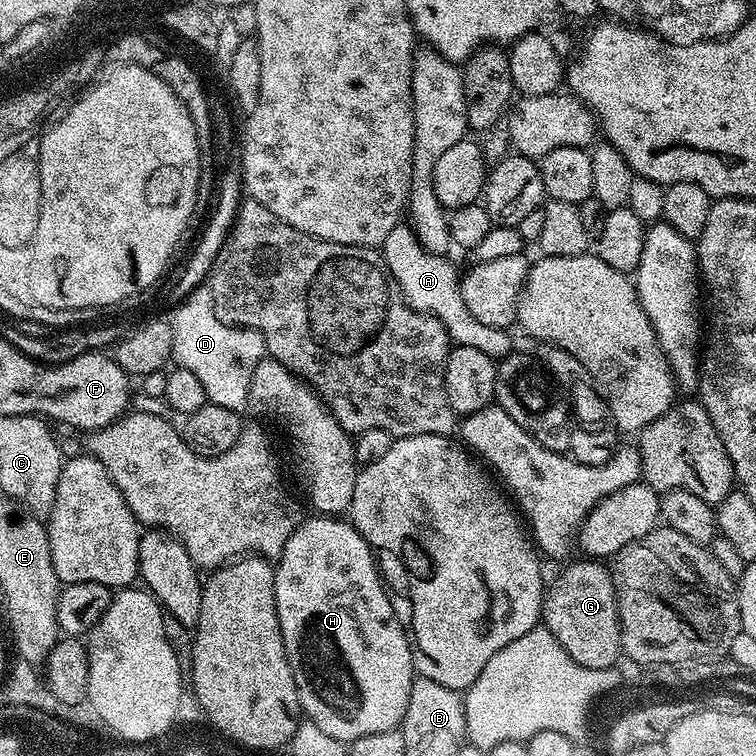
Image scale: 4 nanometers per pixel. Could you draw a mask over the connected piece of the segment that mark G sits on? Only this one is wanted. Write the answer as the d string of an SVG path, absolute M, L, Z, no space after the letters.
M579 558L573 564L565 563L560 573L547 585L544 594L544 607L542 609L542 624L550 634L578 662L587 668L602 670L612 668L616 659L621 659L622 649L620 646L620 619L618 618L618 602L616 601L616 587L612 581L611 571L604 568L599 559Z

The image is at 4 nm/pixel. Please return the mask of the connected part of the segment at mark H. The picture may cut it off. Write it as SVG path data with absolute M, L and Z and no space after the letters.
M312 514L305 519L304 523L290 534L282 554L275 561L274 571L276 574L276 609L278 610L278 622L282 630L282 638L286 646L286 654L290 662L290 670L294 674L294 686L298 690L300 707L303 715L318 730L322 730L324 736L329 736L341 742L351 742L358 738L366 738L366 734L382 734L399 729L404 723L406 706L410 702L410 690L414 679L414 669L412 667L412 644L409 633L400 624L400 619L396 617L396 611L392 605L391 595L382 583L380 570L376 562L376 553L358 534L354 525L344 518L337 518L332 514Z

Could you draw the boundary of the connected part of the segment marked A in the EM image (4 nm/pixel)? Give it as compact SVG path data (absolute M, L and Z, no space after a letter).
M407 223L397 224L390 234L386 234L382 255L388 273L398 282L404 301L415 312L425 312L438 318L442 326L446 326L448 339L453 345L474 346L474 350L482 350L482 354L493 358L503 358L513 351L514 344L505 329L482 326L482 322L478 322L478 318L466 310L466 302L462 302L460 293L460 276L455 266L447 260L449 257L427 252Z

